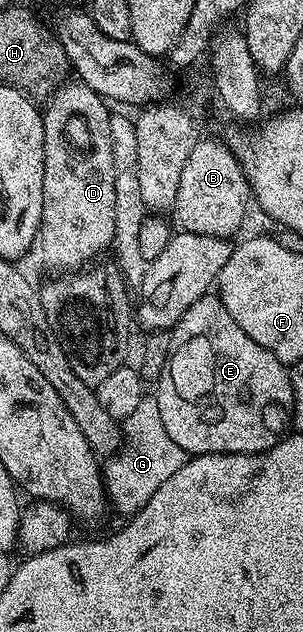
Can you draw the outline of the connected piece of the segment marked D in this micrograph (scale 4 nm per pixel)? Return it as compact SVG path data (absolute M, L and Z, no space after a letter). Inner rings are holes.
M67 81L55 89L54 94L45 100L42 111L44 125L44 205L42 206L42 227L38 231L36 251L42 254L42 263L50 273L69 273L93 264L101 251L111 250L113 230L116 228L116 169L112 157L112 137L110 136L111 108L107 100L97 95L81 81ZM73 115L86 118L86 131L94 142L90 155L81 159L70 152L66 140L66 126Z

